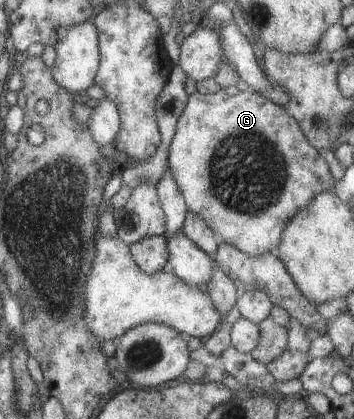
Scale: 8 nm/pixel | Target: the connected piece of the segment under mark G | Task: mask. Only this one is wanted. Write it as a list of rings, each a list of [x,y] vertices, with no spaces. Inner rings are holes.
[[[224,89],[208,95],[190,95],[169,144],[168,165],[187,210],[198,216],[219,242],[233,245],[252,257],[275,252],[288,222],[301,209],[306,209],[318,194],[332,191],[337,182],[326,160],[302,133],[298,122],[282,105],[253,90],[239,92],[236,96],[228,96]]]

